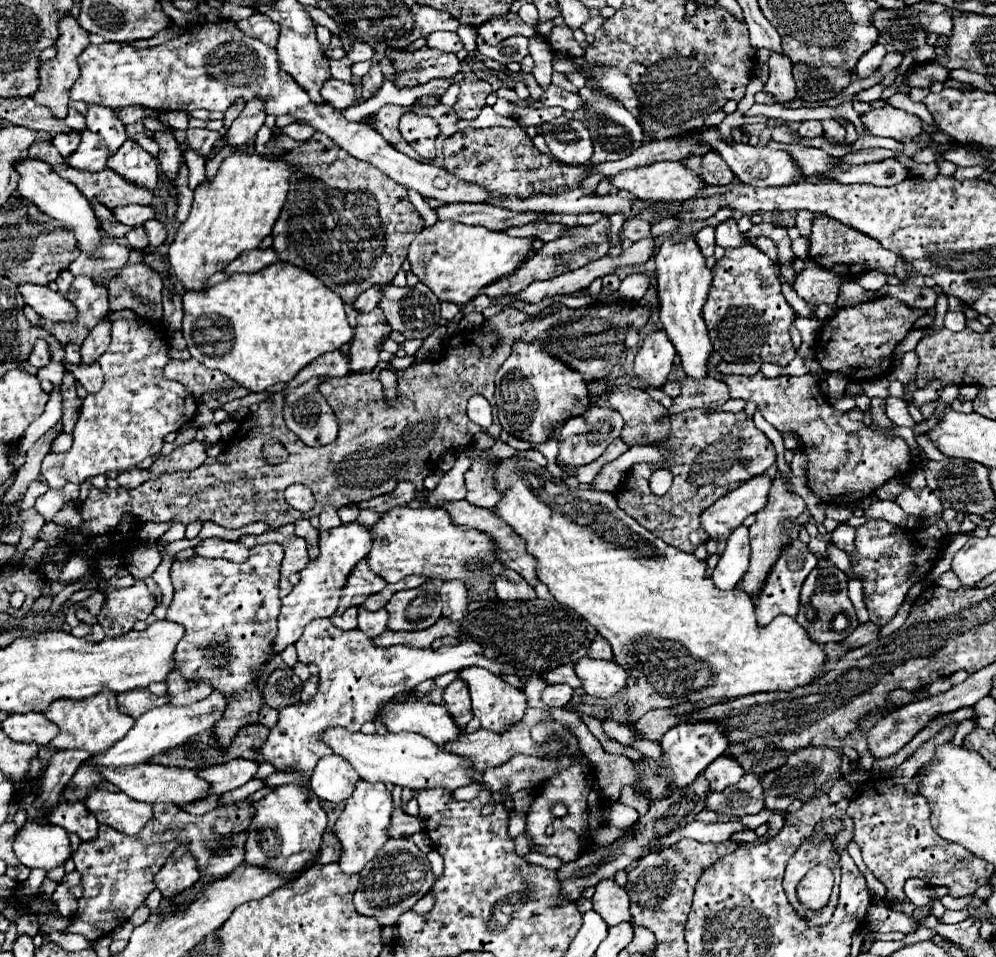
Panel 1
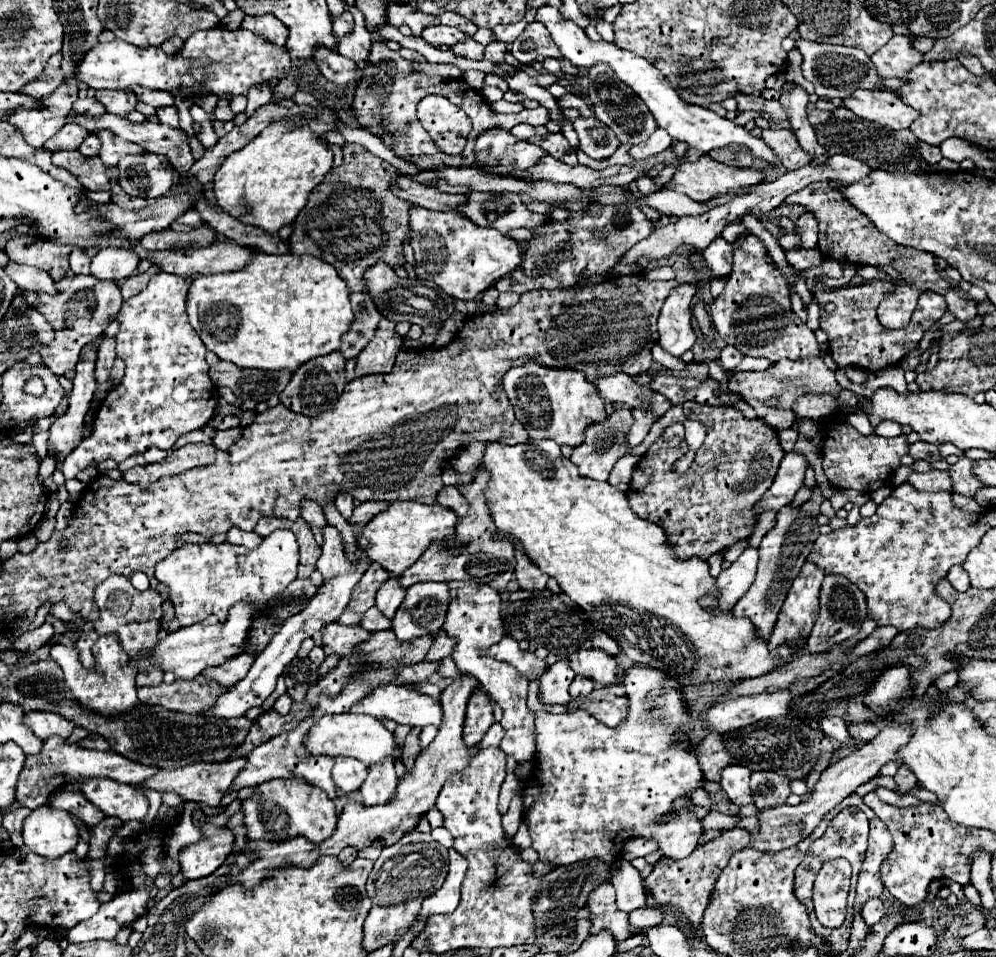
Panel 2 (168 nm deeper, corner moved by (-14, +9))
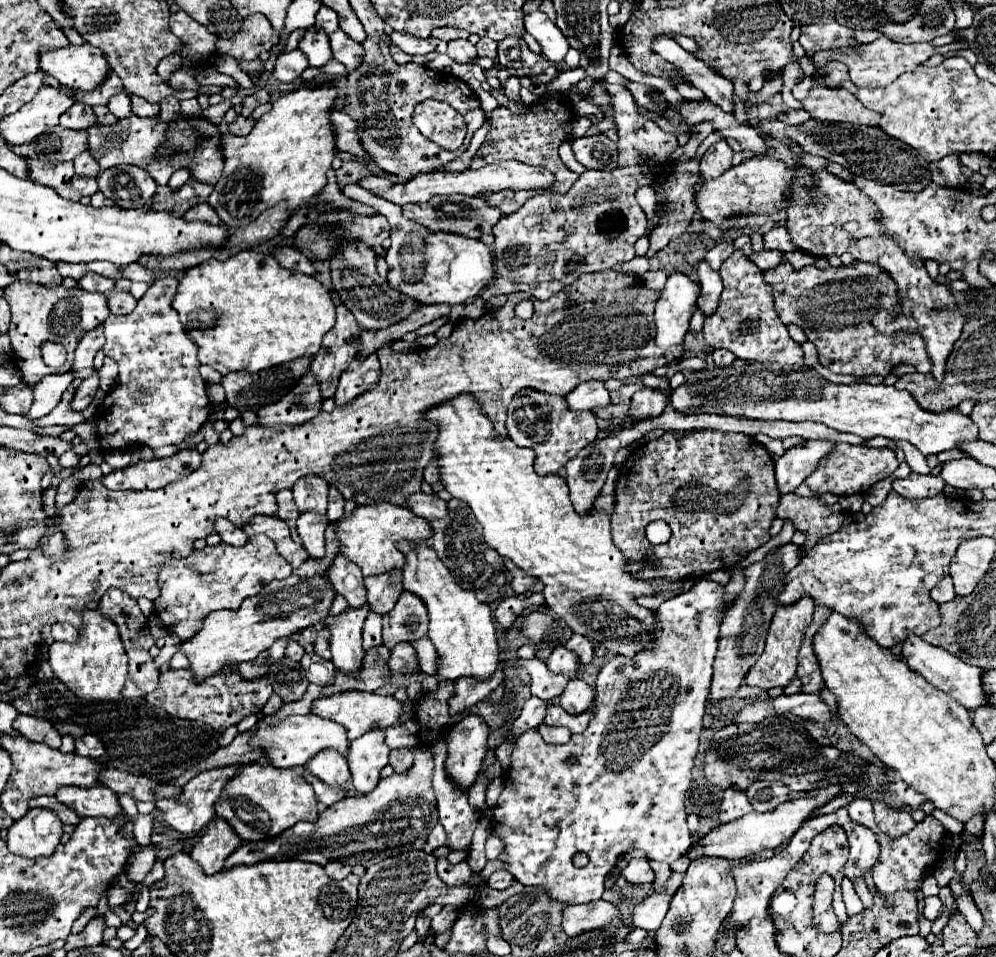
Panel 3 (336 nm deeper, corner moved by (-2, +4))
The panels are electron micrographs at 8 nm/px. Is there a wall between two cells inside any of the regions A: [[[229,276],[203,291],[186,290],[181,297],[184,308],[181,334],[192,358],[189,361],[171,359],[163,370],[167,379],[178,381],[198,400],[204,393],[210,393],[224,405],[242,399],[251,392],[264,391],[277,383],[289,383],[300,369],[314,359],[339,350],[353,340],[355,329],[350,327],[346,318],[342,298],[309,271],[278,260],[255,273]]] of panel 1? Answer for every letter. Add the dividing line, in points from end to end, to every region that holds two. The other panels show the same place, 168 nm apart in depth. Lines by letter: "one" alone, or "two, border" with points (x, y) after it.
A: two, border (192, 358), (199, 360), (208, 368), (214, 368), (227, 374), (250, 392)

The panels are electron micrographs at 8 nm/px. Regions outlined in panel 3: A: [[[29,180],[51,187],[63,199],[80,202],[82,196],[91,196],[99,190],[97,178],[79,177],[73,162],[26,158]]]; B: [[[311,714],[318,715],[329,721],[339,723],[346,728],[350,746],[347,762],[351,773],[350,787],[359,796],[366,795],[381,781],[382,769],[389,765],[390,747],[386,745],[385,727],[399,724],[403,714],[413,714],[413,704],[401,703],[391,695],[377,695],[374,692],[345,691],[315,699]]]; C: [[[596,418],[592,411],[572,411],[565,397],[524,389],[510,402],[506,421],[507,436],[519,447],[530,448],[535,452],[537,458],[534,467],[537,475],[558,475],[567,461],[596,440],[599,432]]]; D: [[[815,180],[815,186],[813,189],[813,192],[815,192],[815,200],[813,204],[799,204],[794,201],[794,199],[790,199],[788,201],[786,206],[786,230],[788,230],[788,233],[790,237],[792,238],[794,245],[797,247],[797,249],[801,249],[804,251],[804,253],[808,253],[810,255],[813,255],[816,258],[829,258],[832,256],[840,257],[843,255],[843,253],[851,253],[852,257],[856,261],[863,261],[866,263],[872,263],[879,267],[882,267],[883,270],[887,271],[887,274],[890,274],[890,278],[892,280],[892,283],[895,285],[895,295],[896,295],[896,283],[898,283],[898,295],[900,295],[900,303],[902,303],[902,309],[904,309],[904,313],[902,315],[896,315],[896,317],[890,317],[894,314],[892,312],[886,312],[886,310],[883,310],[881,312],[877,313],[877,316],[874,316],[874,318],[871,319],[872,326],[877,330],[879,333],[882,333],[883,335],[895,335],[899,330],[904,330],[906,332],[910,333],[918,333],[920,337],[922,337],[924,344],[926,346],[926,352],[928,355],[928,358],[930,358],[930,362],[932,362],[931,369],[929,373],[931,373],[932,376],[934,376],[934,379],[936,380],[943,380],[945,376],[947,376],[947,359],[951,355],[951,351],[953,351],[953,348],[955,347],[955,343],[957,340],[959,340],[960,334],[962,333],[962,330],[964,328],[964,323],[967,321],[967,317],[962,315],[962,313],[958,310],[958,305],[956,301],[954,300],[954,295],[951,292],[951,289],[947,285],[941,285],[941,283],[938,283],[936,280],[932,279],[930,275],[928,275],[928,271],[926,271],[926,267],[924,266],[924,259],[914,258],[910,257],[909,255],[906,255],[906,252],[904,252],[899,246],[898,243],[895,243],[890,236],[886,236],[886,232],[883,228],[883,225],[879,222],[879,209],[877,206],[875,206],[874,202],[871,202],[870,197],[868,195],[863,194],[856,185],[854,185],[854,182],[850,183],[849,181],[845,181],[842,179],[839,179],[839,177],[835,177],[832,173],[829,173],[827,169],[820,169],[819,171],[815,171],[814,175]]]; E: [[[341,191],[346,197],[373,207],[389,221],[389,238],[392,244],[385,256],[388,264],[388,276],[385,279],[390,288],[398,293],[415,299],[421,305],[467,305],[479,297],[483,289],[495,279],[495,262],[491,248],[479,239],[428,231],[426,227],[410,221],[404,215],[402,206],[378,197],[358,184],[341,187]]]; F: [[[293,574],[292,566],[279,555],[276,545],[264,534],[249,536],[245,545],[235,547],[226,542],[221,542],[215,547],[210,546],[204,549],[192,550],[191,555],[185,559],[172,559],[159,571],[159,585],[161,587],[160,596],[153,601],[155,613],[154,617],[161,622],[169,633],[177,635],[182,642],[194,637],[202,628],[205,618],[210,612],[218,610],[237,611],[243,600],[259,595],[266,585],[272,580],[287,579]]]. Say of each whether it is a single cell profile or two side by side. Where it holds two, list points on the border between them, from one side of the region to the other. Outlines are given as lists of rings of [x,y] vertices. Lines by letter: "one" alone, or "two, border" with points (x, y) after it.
A: one
B: two, border (384, 728), (375, 727), (350, 742)
C: one
D: one
E: one
F: one

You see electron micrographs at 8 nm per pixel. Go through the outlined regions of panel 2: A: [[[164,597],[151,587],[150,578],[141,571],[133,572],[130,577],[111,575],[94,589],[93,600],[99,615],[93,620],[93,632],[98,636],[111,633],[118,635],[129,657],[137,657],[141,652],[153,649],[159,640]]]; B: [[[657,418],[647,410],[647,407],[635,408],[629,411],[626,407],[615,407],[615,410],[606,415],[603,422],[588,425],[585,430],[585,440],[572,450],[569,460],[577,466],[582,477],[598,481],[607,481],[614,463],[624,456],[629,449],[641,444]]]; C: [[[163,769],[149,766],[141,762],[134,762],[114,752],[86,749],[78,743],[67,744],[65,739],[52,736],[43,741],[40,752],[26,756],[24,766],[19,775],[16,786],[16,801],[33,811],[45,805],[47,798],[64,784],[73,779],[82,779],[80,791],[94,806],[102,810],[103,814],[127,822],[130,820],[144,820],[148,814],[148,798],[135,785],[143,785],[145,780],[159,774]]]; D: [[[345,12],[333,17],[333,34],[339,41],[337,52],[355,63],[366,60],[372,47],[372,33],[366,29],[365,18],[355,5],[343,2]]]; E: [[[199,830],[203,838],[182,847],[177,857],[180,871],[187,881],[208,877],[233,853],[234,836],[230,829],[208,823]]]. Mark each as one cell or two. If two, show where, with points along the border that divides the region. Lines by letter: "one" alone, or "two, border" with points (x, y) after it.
A: two, border (129, 577), (129, 581), (141, 591), (150, 587)
B: two, border (631, 411), (633, 421), (625, 436), (625, 441), (629, 448)
C: two, border (82, 780), (87, 777), (101, 775), (134, 785)
D: two, border (345, 12), (347, 11), (351, 15), (353, 27), (348, 34), (338, 40)
E: one

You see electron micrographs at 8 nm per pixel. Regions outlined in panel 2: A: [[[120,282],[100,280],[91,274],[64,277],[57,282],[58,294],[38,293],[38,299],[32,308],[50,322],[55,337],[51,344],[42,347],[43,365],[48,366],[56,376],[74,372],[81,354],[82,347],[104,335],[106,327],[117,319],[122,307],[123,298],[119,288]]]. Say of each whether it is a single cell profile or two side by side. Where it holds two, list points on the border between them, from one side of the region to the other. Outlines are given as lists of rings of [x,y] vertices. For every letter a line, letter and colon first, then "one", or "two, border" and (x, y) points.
A: one

